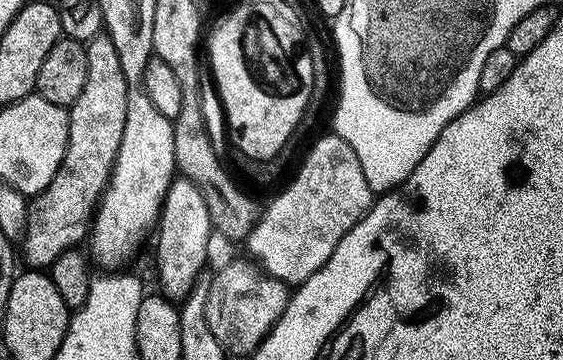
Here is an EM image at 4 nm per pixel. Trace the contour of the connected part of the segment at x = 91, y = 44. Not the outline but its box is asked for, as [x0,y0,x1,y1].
[21,32,127,269]

